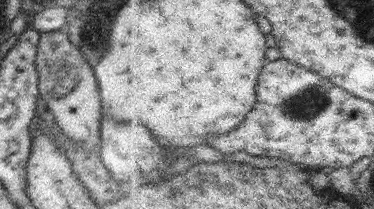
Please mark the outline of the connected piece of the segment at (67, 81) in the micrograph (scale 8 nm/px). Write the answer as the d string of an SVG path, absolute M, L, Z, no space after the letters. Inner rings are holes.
M58 31L45 32L40 34L35 63L39 76L39 96L54 115L60 130L79 146L83 146L83 149L99 149L101 97L93 67L86 60L85 53L69 41L67 34Z

